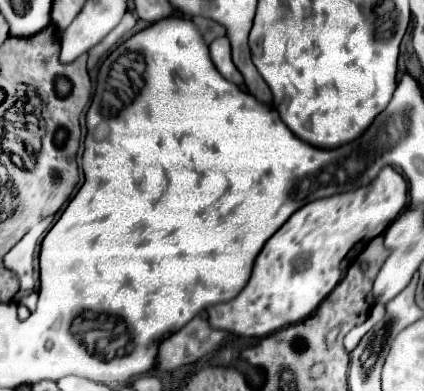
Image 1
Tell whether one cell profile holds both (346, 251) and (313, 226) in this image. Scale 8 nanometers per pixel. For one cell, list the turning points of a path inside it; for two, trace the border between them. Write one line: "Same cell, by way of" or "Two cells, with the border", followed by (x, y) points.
Same cell, by way of (332, 239)

